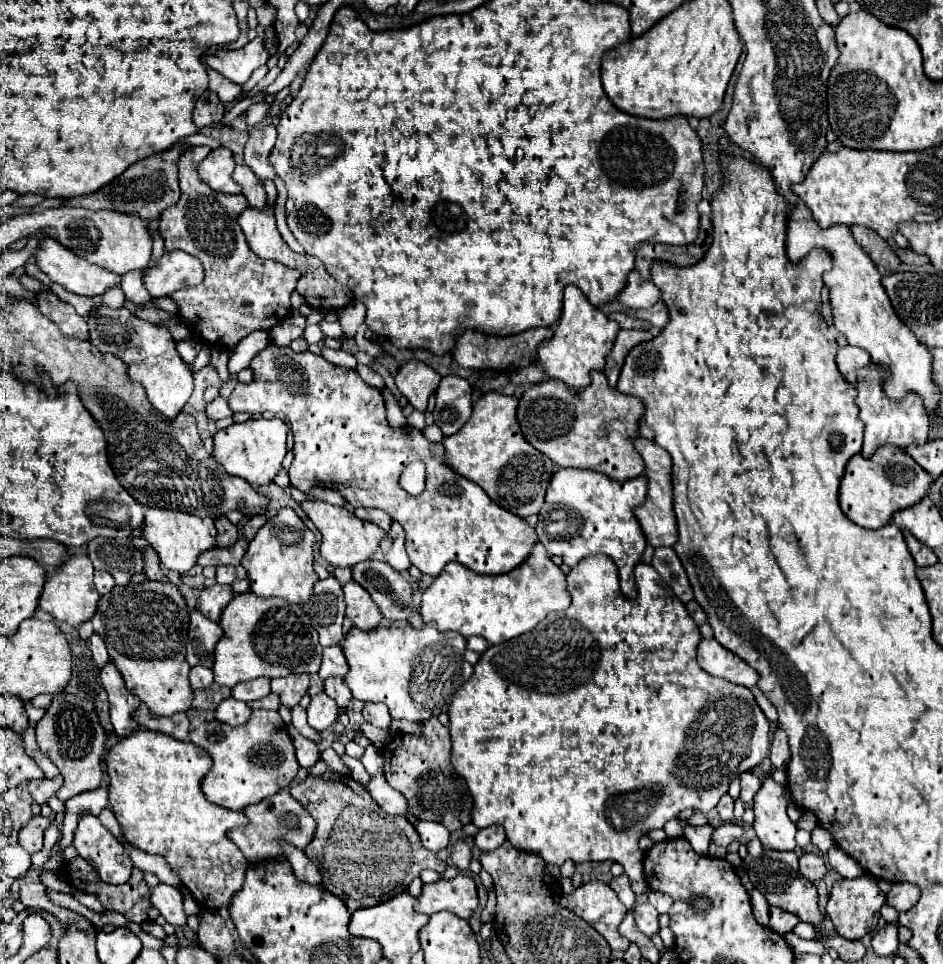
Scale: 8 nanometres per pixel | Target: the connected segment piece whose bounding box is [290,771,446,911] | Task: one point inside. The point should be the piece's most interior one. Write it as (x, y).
(365, 856)

